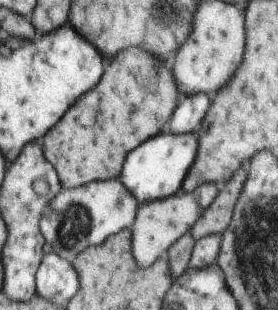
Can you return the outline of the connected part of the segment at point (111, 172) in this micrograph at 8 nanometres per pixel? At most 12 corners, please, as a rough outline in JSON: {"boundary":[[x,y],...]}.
{"boundary":[[129,47],[39,140],[61,189],[166,129],[173,72]]}

